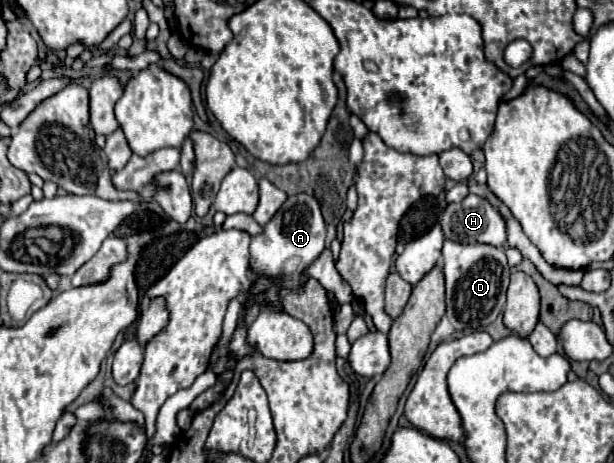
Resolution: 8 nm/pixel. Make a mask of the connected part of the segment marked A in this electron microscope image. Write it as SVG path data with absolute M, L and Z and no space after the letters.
M299 193L287 197L275 217L263 227L263 233L251 241L251 267L257 275L283 277L283 287L297 287L305 281L301 271L313 263L325 249L325 221L315 197Z

